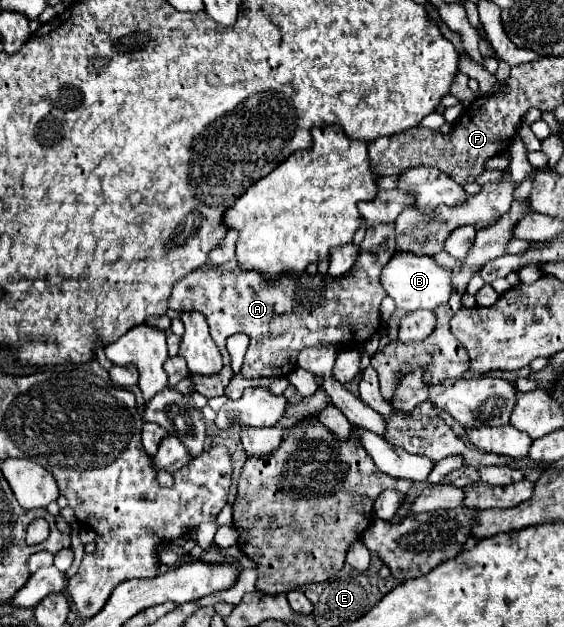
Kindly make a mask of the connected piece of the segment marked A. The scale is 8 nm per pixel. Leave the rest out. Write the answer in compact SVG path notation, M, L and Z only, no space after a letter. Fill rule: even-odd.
M378 223L368 227L360 249L368 257L360 257L354 267L354 297L350 281L330 275L296 275L296 283L302 279L310 279L314 283L294 287L294 295L286 295L286 283L280 281L274 283L274 287L266 287L256 271L238 271L234 261L222 267L202 265L198 271L192 271L186 275L186 279L176 283L170 297L170 307L180 311L200 311L208 319L214 341L224 357L224 369L218 375L194 377L194 389L208 399L224 393L228 381L234 377L230 355L226 351L226 339L234 333L246 333L250 337L244 365L240 369L242 377L246 379L286 377L290 371L294 371L296 357L304 347L340 343L342 347L356 349L364 345L364 341L380 327L380 301L386 297L386 291L380 285L378 275L396 251L394 225ZM344 283L350 285L346 287Z

